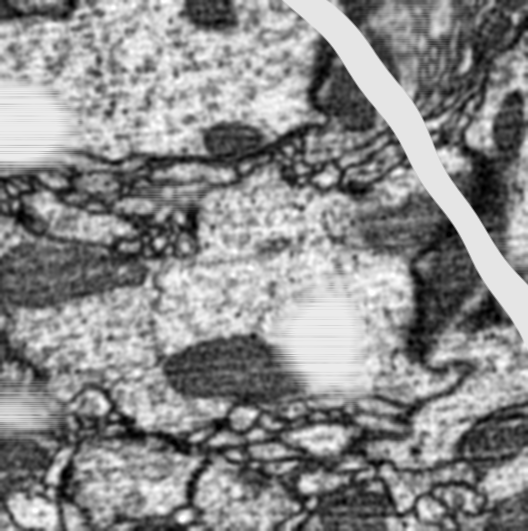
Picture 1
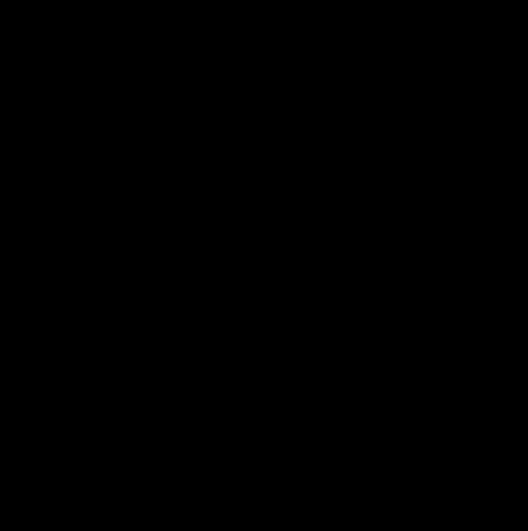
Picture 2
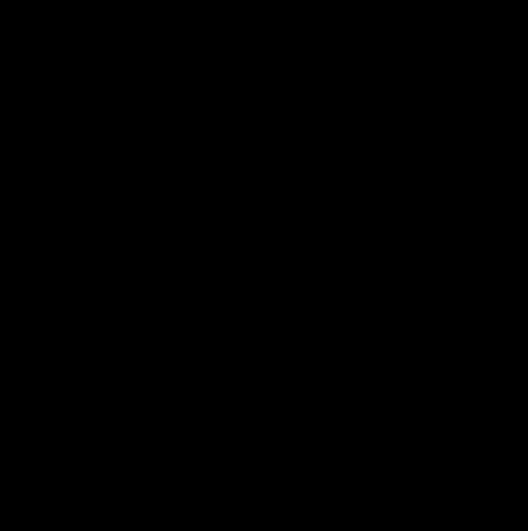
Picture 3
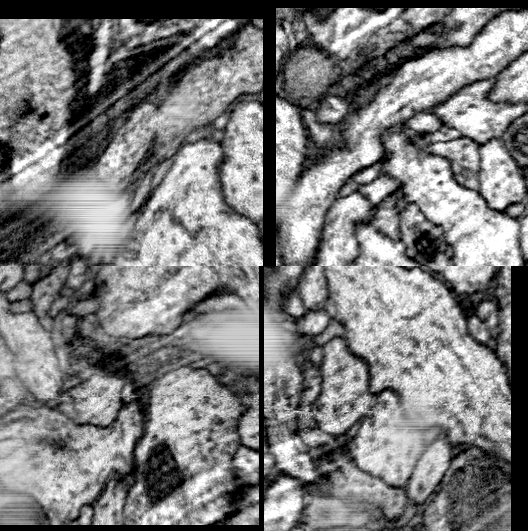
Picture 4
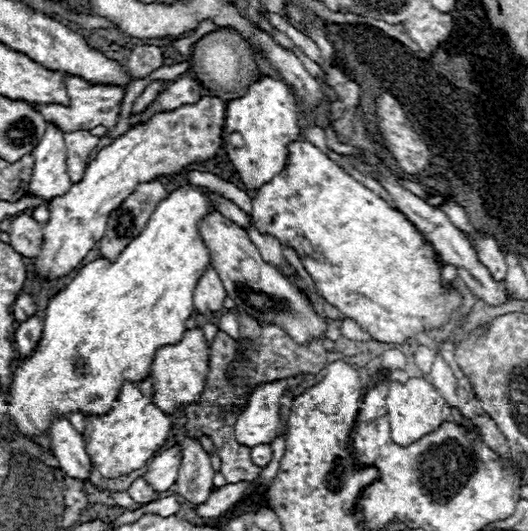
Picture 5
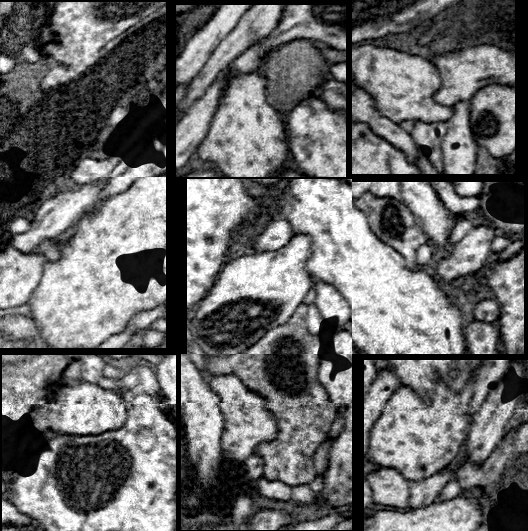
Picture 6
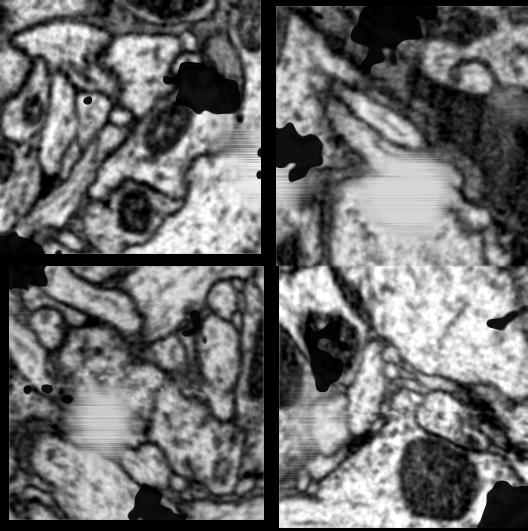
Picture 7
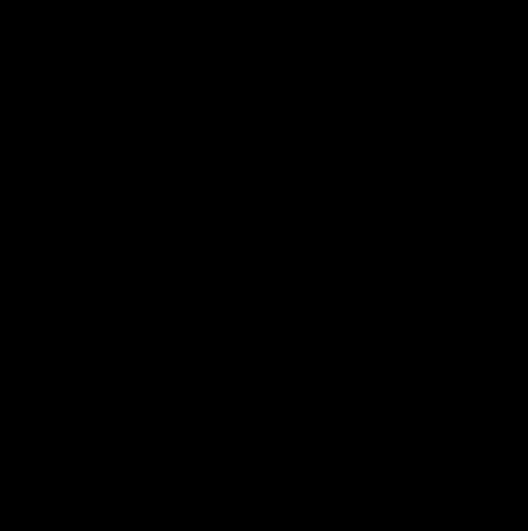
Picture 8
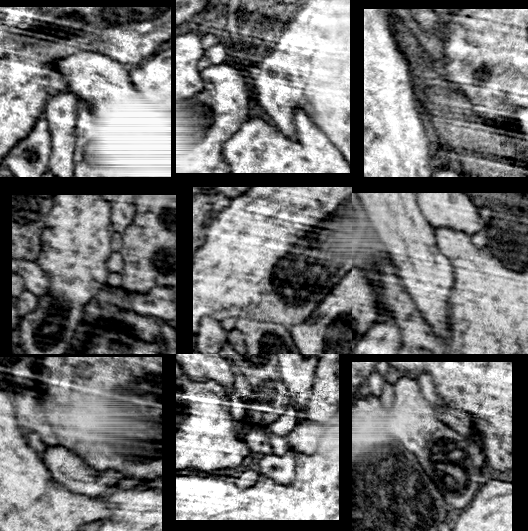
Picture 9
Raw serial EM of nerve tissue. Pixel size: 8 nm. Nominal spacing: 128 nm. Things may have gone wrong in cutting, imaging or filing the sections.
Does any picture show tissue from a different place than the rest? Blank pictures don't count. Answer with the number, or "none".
1

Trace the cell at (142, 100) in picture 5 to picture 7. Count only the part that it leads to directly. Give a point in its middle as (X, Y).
(190, 42)

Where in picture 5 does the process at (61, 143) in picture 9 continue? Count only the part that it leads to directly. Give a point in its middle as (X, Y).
(51, 180)

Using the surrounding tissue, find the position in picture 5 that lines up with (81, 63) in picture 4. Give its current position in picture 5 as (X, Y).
(450, 43)

